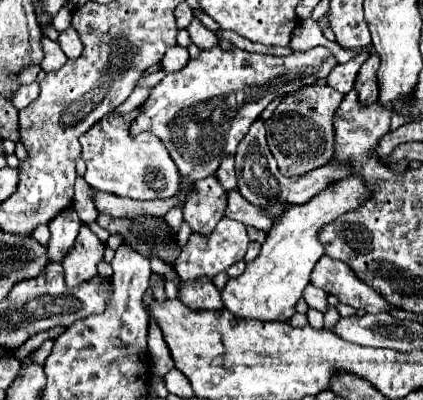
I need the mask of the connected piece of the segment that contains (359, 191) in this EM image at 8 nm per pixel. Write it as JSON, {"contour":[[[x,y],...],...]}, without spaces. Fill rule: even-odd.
{"contour":[[[348,176],[338,180],[334,188],[326,188],[316,194],[308,204],[292,206],[268,232],[260,254],[246,264],[244,274],[230,278],[220,290],[222,304],[236,318],[254,318],[262,322],[288,322],[296,312],[294,306],[302,298],[302,290],[310,282],[312,268],[324,256],[324,248],[318,240],[318,230],[330,224],[344,212],[356,208],[364,198],[368,198],[368,188],[358,176]]]}

